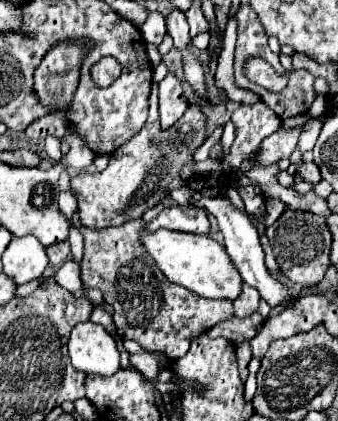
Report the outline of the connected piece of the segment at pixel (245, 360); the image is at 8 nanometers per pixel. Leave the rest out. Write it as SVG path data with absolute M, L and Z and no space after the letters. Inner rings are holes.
M245 340L245 342L241 342L239 346L237 346L237 362L239 362L239 372L241 372L241 378L243 380L247 380L247 364L249 364L249 360L251 360L251 346L249 346L249 340Z

